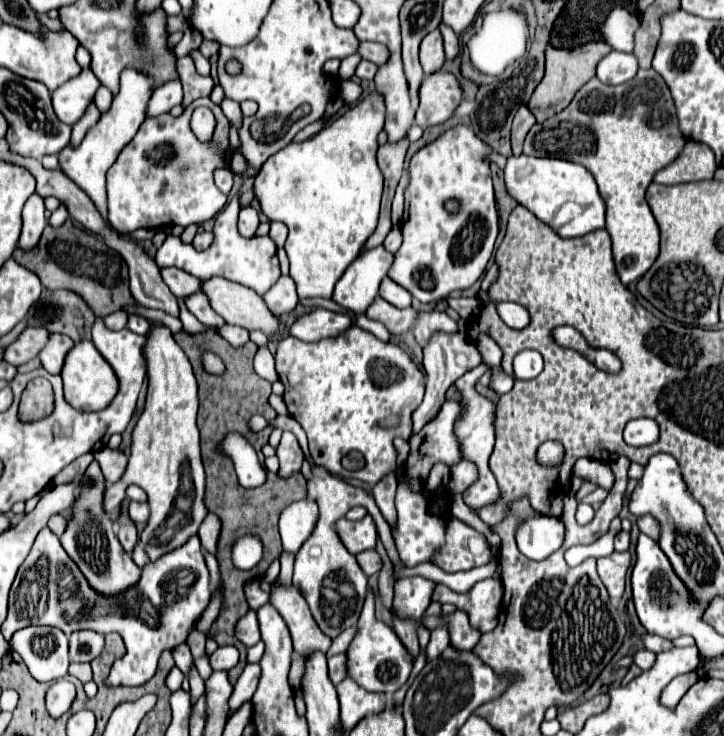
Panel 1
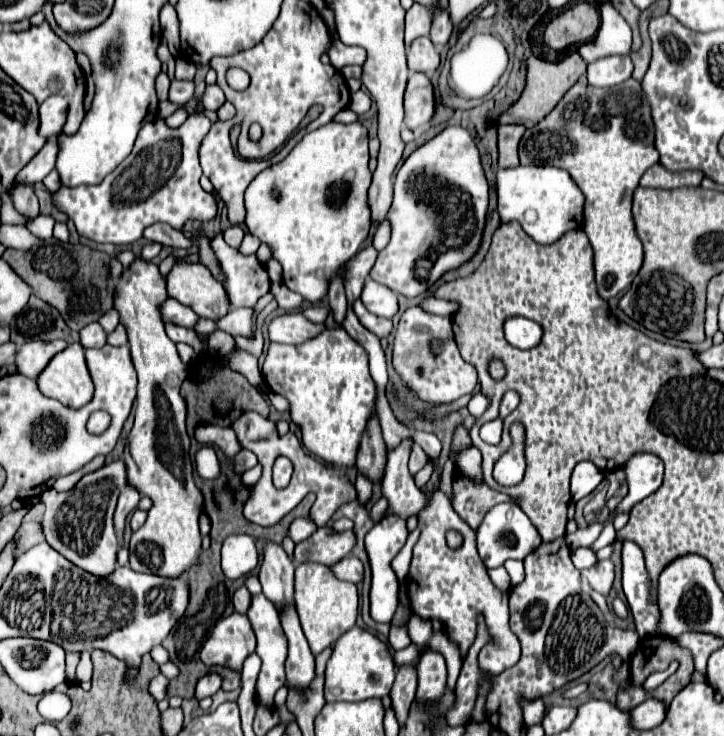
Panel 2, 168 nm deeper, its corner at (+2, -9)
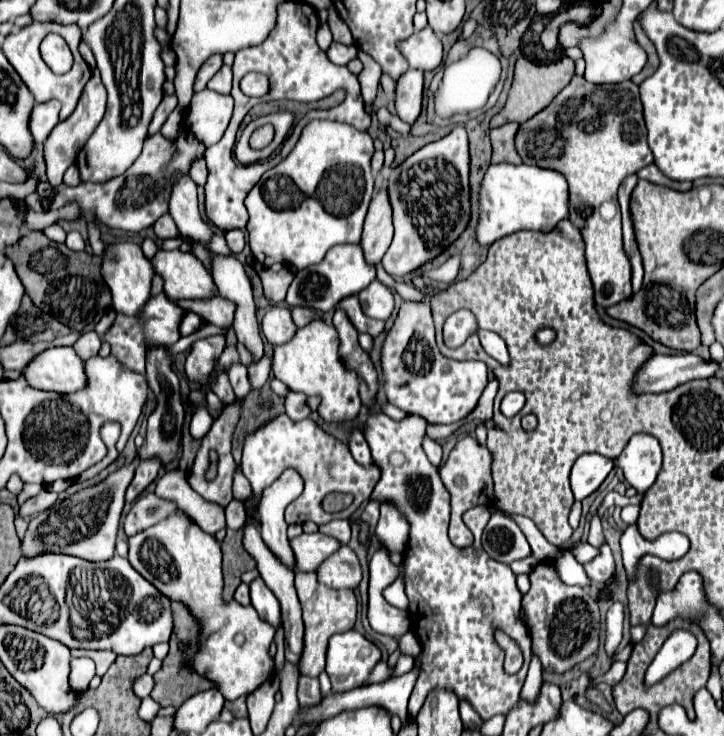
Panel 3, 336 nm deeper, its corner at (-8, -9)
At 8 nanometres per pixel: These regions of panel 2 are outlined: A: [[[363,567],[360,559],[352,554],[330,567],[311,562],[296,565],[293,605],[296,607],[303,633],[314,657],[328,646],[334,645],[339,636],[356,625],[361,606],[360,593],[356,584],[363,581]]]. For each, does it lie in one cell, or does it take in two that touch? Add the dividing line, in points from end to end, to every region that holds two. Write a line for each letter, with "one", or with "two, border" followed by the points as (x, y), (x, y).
A: two, border (330, 567), (330, 571), (339, 579), (355, 584)

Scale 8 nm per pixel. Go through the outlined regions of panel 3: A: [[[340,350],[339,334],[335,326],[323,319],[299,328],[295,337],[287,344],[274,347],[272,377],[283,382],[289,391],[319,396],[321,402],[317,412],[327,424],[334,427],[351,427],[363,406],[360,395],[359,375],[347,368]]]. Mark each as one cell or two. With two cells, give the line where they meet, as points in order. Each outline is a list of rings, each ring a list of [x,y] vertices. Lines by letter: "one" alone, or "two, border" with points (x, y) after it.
A: one

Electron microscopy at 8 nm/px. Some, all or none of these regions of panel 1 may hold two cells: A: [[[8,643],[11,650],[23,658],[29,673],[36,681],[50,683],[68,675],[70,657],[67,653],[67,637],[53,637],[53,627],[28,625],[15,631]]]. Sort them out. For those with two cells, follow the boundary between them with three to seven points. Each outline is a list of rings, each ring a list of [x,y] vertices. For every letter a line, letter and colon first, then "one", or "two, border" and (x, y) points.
A: one

